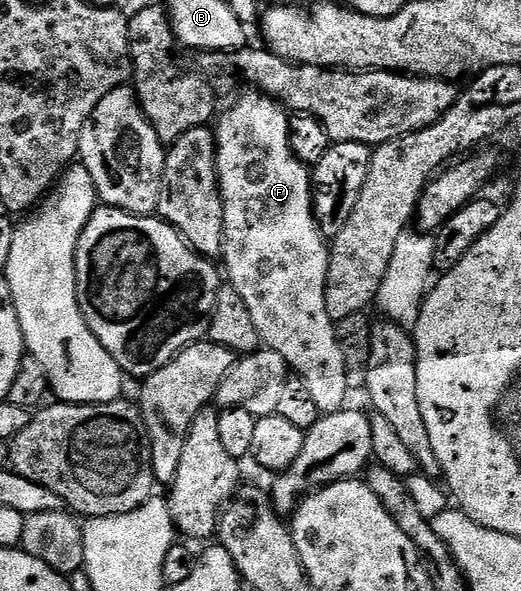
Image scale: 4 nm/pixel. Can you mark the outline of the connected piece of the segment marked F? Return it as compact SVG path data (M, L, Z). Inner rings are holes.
M259 90L249 91L249 96L244 96L224 117L219 117L215 125L216 134L216 172L220 175L220 196L224 199L224 255L222 257L222 268L226 273L227 283L242 294L242 300L246 302L250 316L254 318L254 326L258 326L258 334L261 341L267 347L273 348L278 354L286 358L289 369L299 379L310 386L310 394L314 402L318 402L318 408L322 414L329 412L345 411L348 400L348 360L344 351L341 337L336 337L337 325L330 318L326 310L326 286L328 285L328 258L330 255L330 244L323 232L320 230L320 221L316 219L314 207L314 176L309 165L303 164L290 146L290 112L275 97L265 95Z

